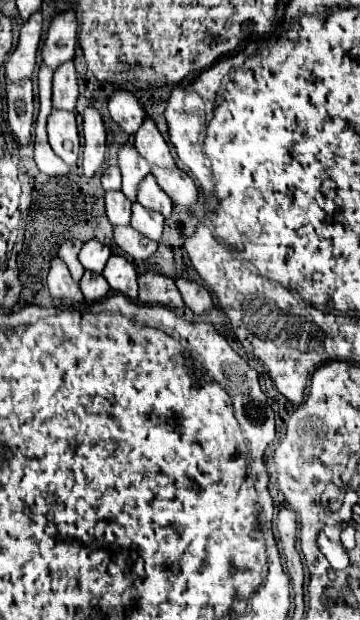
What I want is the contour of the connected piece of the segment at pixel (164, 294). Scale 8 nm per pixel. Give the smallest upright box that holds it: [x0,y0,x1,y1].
[139,271,185,309]

